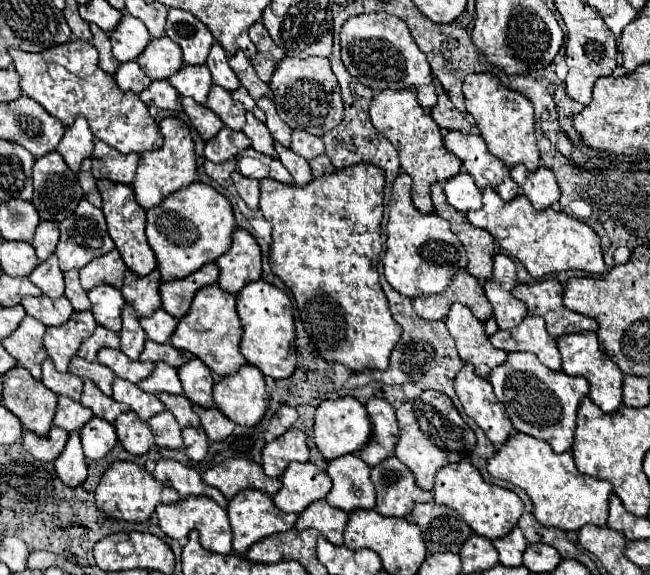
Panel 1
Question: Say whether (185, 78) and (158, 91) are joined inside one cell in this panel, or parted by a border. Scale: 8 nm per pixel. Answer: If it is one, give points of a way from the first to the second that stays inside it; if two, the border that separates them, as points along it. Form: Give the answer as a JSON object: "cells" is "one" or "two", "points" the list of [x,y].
{"cells":"two","points":[[168,79],[168,81],[179,91],[180,95]]}

